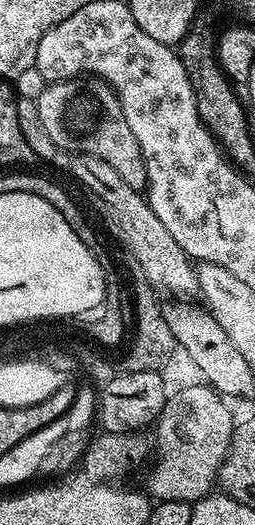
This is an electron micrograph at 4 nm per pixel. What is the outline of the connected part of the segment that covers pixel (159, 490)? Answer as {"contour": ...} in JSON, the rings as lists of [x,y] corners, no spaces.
{"contour":[[[204,382],[189,384],[186,388],[181,388],[177,393],[173,392],[165,402],[165,408],[160,413],[160,419],[156,421],[157,444],[155,440],[155,456],[157,461],[153,464],[153,469],[149,472],[149,477],[143,485],[144,491],[148,493],[154,501],[178,500],[193,504],[202,500],[204,496],[210,495],[218,483],[221,467],[227,458],[227,450],[231,446],[231,438],[235,427],[233,412],[228,408],[226,397],[209,387]]]}

